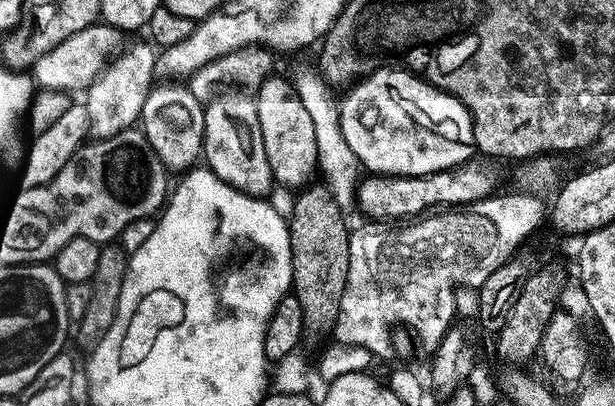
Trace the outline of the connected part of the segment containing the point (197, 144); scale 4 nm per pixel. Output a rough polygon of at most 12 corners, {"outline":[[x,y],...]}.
{"outline":[[184,84],[146,96],[144,135],[169,171],[204,152],[204,108]]}

